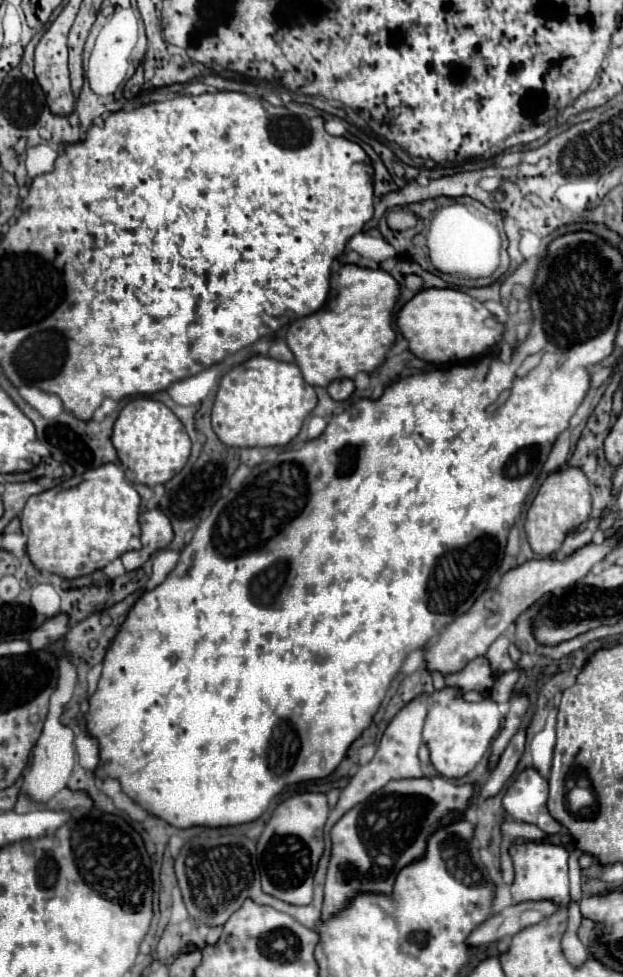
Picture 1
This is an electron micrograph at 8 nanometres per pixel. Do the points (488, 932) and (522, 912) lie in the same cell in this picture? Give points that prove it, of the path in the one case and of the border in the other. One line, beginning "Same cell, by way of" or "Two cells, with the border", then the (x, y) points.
Same cell, by way of (491, 934)

